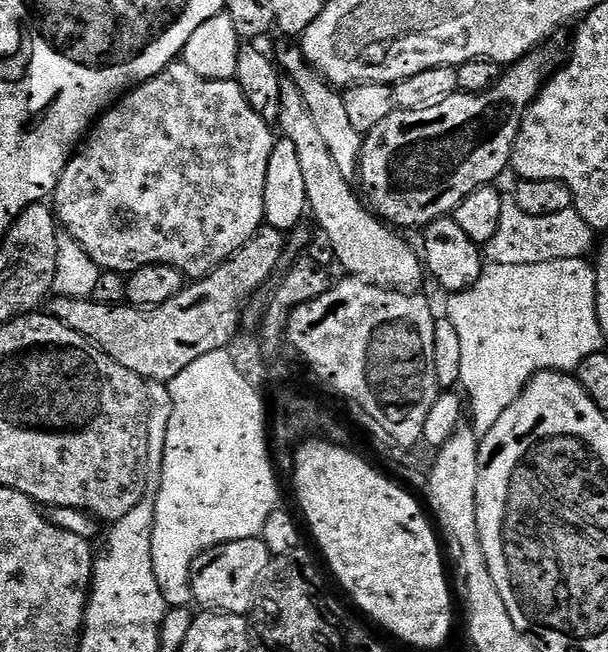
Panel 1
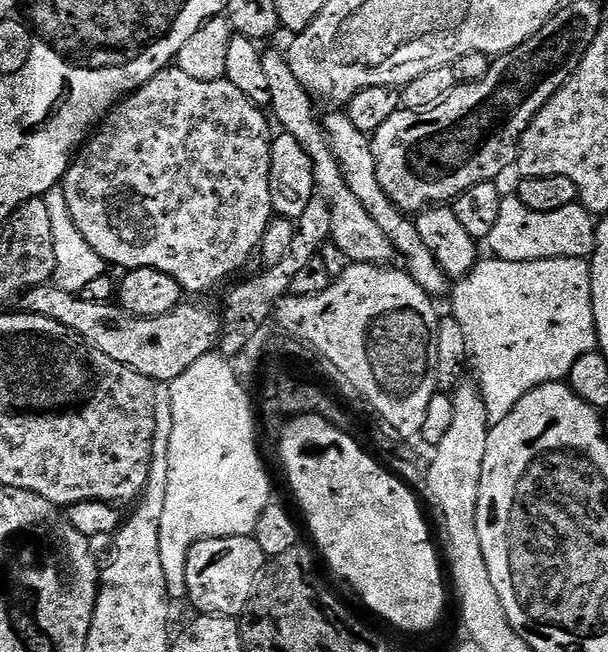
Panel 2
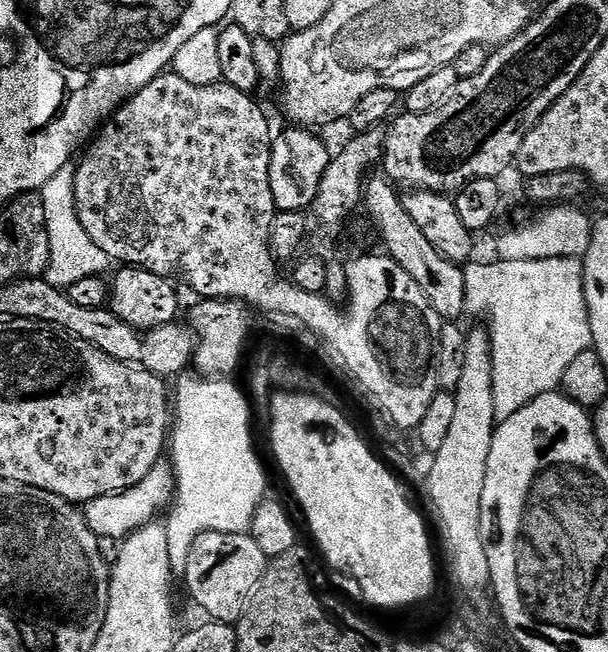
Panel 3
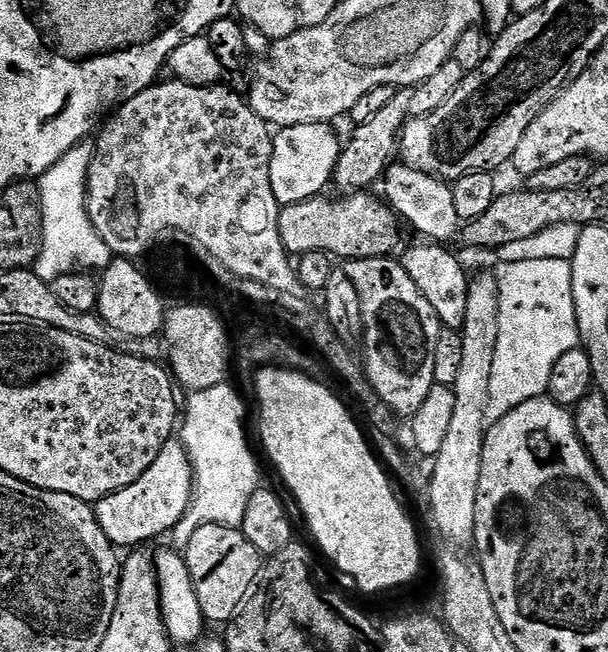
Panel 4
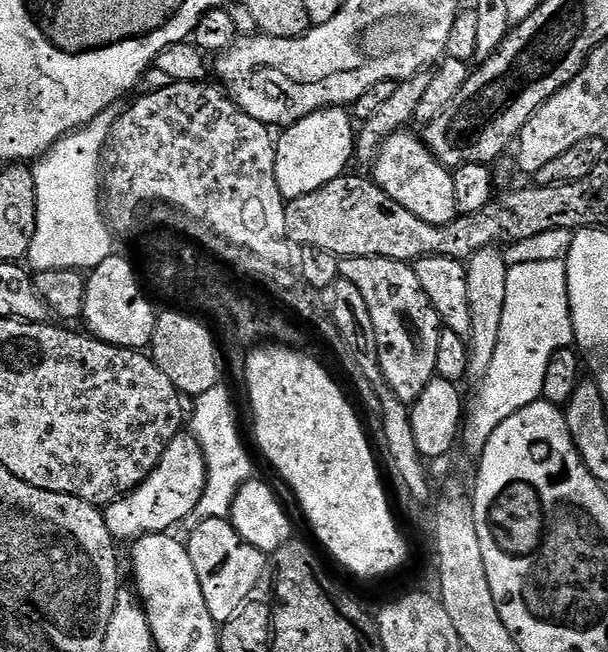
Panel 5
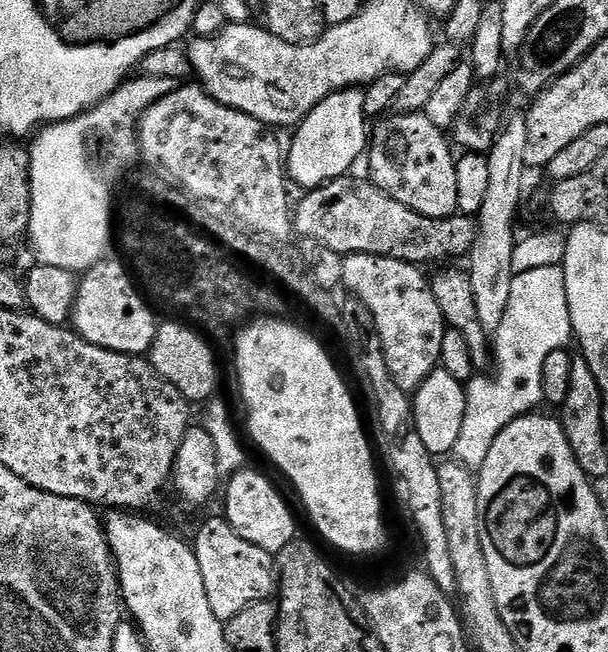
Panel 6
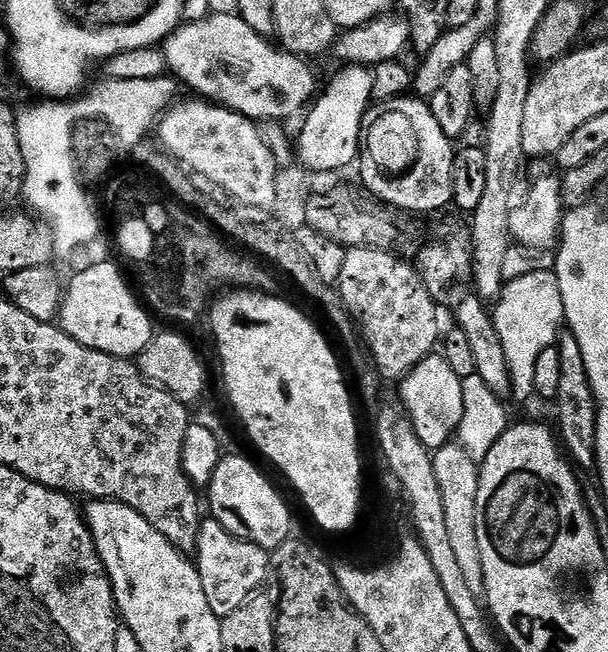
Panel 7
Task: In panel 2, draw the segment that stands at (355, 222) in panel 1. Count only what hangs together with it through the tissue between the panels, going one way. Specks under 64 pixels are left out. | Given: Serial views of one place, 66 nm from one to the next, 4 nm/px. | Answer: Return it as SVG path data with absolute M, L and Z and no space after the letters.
M283 51L267 52L262 55L262 71L266 74L266 86L270 90L270 116L273 121L276 120L281 124L283 131L290 138L294 138L298 142L298 146L302 146L302 150L306 150L306 154L310 158L310 162L314 166L314 182L316 183L317 193L330 206L330 222L332 223L332 239L336 243L339 250L348 262L353 264L379 264L381 266L389 263L388 259L393 259L392 243L390 238L386 238L386 234L382 234L382 229L376 225L374 218L370 218L370 214L366 214L366 210L362 206L362 202L358 202L358 198L354 198L354 190L350 190L350 186L346 186L346 178L342 174L340 164L334 158L334 154L328 145L328 135L324 133L324 126L321 117L316 117L317 105L314 103L313 97L305 91L298 78L294 78L294 74L288 65L287 55Z

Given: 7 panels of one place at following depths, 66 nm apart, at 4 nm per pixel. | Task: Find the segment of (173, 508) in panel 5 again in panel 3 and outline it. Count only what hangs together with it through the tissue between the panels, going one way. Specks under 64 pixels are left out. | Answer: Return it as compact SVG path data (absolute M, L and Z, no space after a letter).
M161 462L134 486L125 492L118 494L106 494L102 498L94 498L83 505L82 511L86 518L86 526L94 530L94 534L100 537L101 541L116 540L122 542L130 534L134 534L142 526L153 523L160 511L171 505L176 494L176 474L172 470L171 463Z

